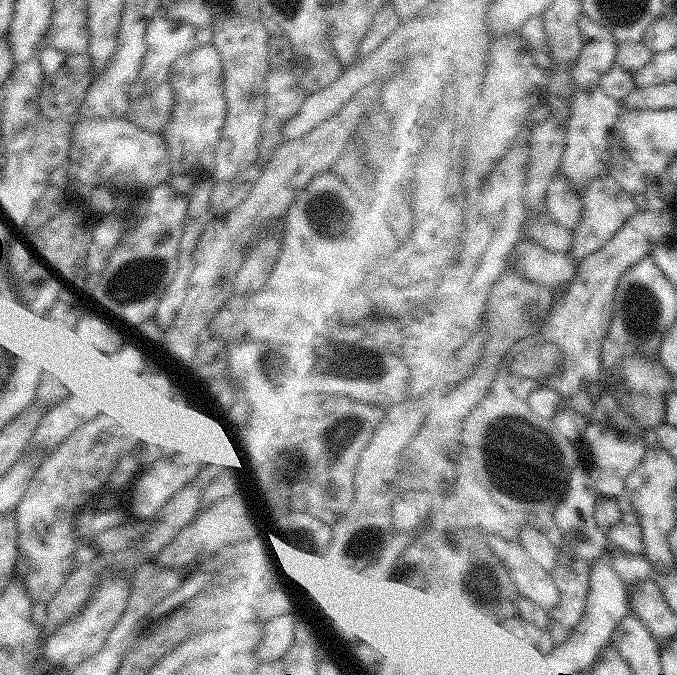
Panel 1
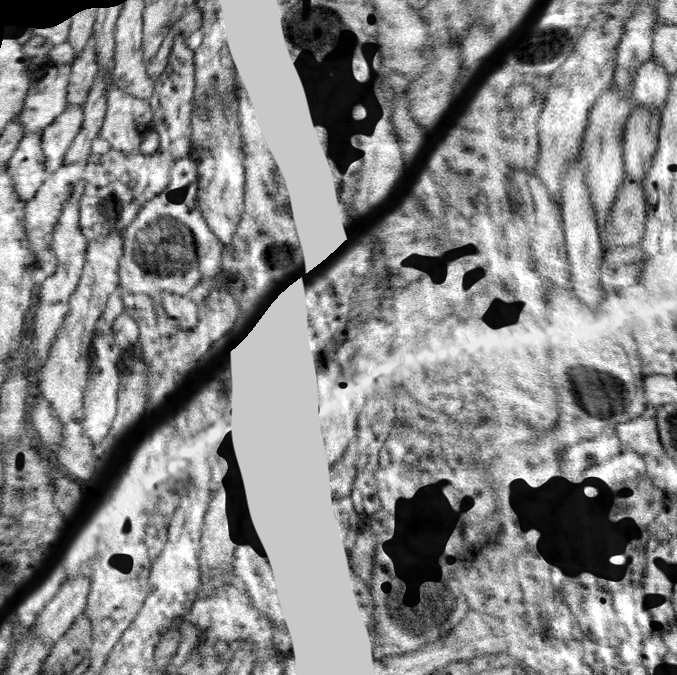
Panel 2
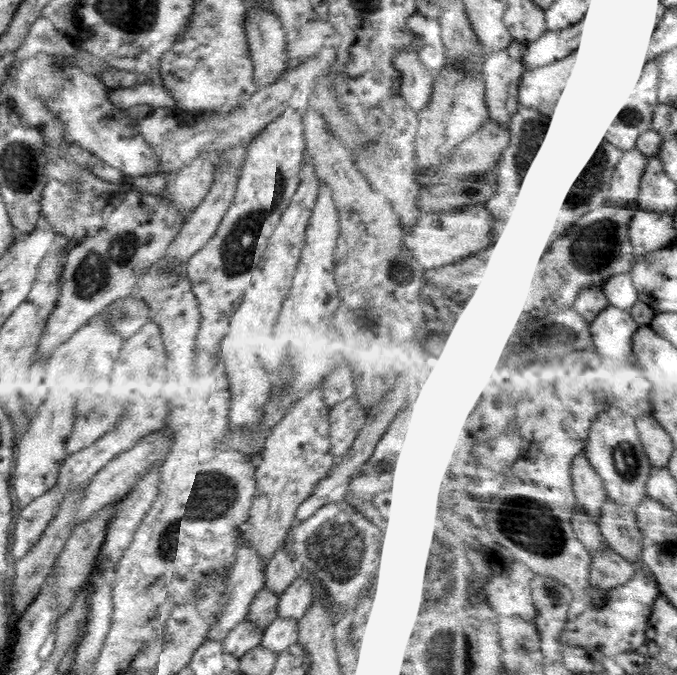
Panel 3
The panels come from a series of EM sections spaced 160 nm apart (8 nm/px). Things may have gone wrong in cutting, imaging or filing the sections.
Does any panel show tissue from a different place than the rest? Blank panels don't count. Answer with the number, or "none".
none

